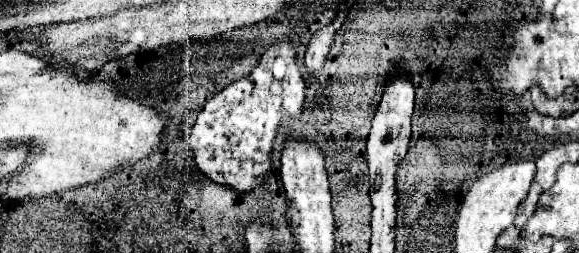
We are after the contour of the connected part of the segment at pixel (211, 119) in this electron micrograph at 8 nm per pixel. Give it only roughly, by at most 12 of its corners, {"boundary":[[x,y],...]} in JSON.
{"boundary":[[291,40],[217,92],[189,144],[215,182],[271,174],[277,128],[305,82]]}

